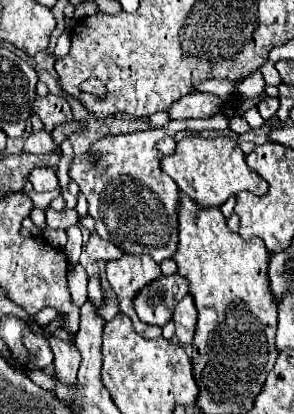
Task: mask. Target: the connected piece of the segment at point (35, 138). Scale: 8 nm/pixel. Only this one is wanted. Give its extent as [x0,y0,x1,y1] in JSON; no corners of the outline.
[23,130,63,156]

